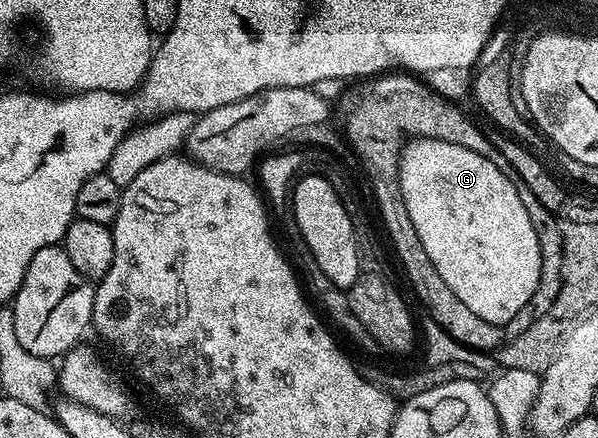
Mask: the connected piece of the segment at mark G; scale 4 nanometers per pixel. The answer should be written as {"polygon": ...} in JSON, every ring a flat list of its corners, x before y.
{"polygon":[[416,137,408,140,399,154,399,195,403,210,407,212,407,218,413,223,413,231,417,231,417,239,421,247,425,247,425,255,429,255,437,275,441,275,441,279,449,283,453,295,457,295,457,299,461,299,461,303,465,303,469,311,473,311,491,324,504,326,526,307,538,287,538,279,541,276,541,248,538,246,537,233,532,220,529,219,529,214,521,203,512,174,503,165,493,163,487,157,477,155,477,151,469,147,461,147,457,143,449,143,436,137]]}

